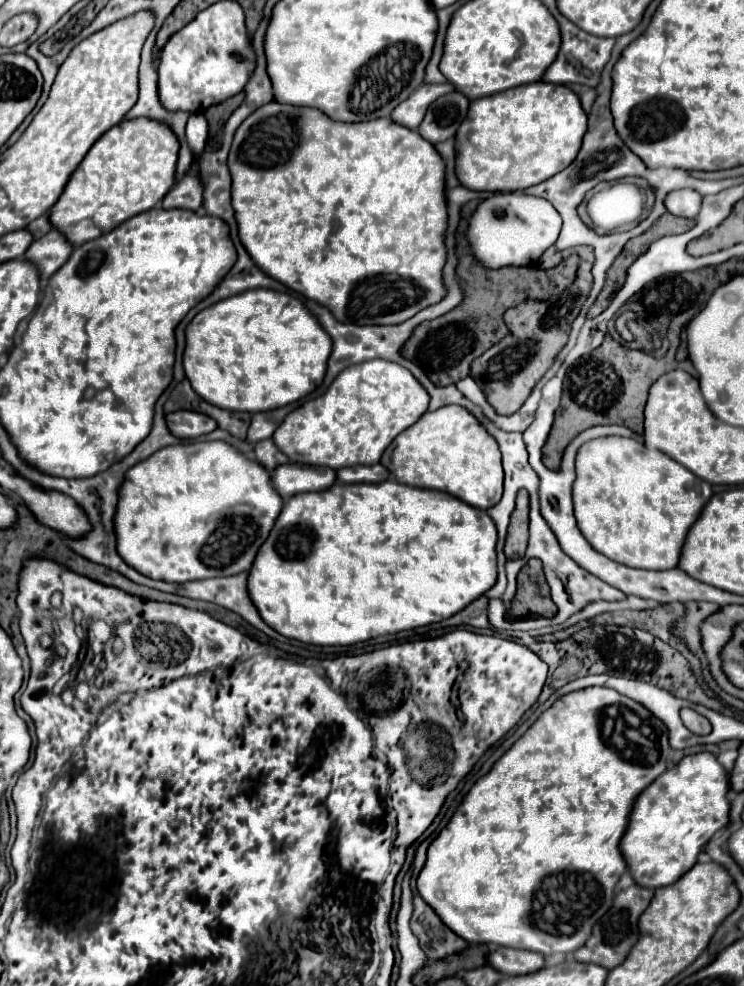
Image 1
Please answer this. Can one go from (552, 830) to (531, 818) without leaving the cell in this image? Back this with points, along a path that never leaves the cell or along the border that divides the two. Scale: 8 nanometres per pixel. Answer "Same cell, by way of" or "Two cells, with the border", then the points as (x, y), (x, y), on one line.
Same cell, by way of (541, 828)

